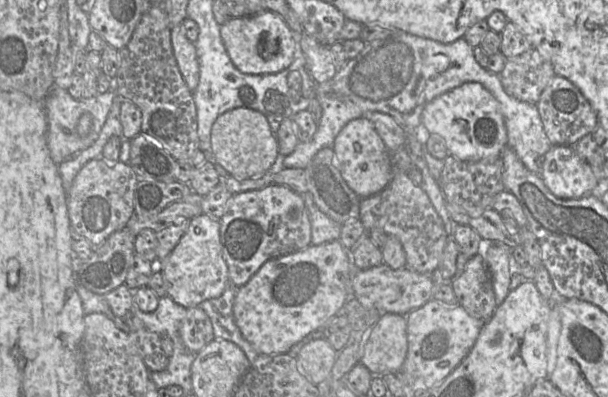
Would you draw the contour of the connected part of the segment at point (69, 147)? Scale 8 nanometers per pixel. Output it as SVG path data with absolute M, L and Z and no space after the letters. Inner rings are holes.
M53 87L44 99L46 116L46 142L50 156L55 164L60 164L68 158L72 158L81 151L90 147L99 137L111 110L113 101L118 94L115 90L99 93L91 98L73 98L67 89ZM89 113L92 116L92 128L85 137L77 134L76 126L80 116Z

